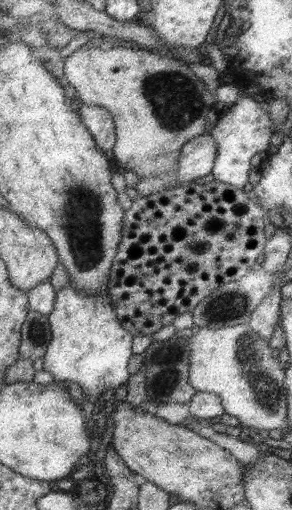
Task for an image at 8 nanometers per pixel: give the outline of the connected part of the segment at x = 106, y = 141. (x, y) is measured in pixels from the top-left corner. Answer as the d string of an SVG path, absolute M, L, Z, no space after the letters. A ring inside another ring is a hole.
M81 104L78 116L93 136L99 149L103 152L113 150L117 134L111 114L105 108Z

